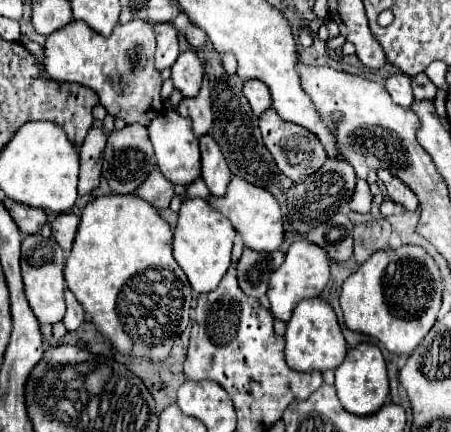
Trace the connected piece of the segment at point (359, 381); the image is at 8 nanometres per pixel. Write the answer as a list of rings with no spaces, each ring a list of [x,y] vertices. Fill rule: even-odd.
[[[361,342],[353,350],[347,352],[343,364],[335,370],[335,388],[337,396],[343,404],[343,408],[351,414],[359,416],[369,416],[377,412],[385,402],[389,394],[389,378],[387,378],[387,366],[383,360],[381,350],[375,344]]]

